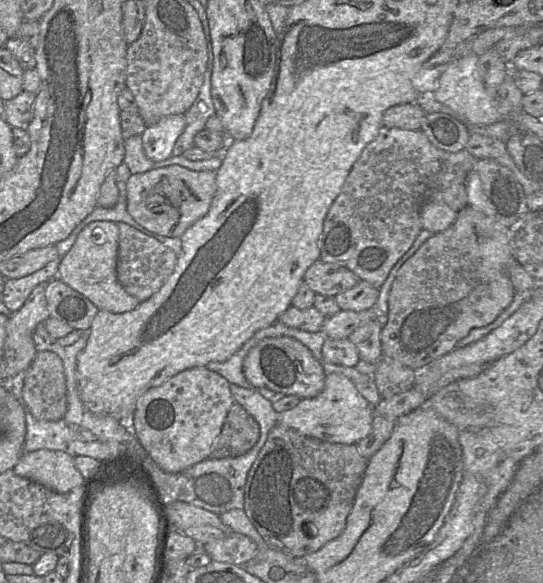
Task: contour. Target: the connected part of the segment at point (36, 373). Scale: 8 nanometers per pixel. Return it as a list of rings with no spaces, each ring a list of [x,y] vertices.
[[[51,351],[38,352],[25,371],[23,398],[38,420],[58,421],[67,411],[66,378],[62,360]]]

